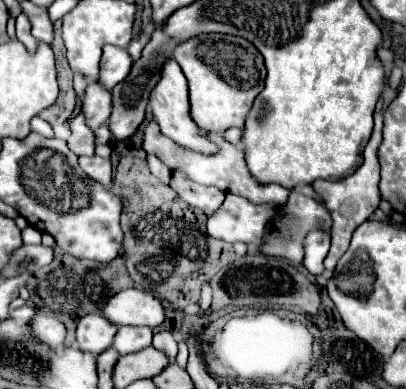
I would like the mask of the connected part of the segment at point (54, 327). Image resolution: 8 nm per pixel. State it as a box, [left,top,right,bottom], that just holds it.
[30,314,66,350]

